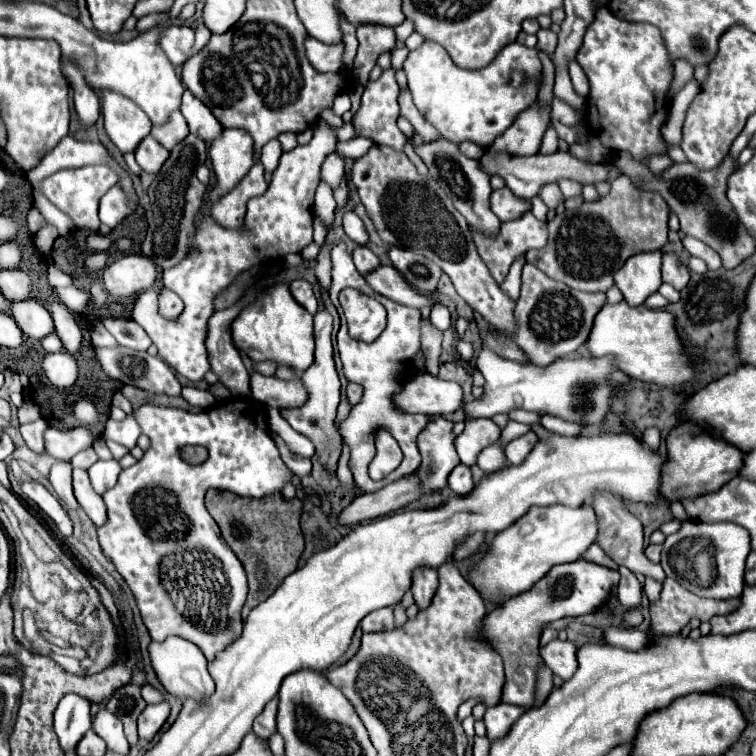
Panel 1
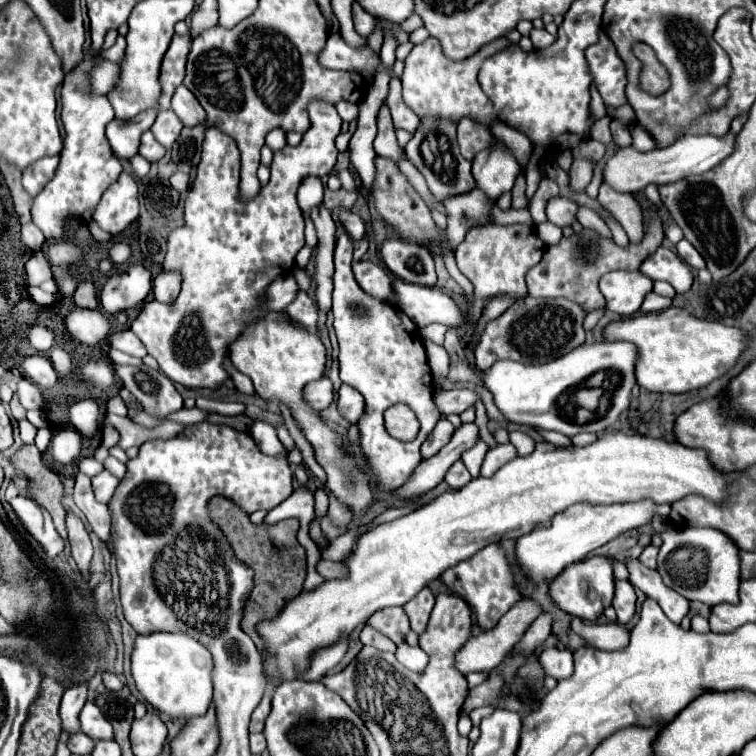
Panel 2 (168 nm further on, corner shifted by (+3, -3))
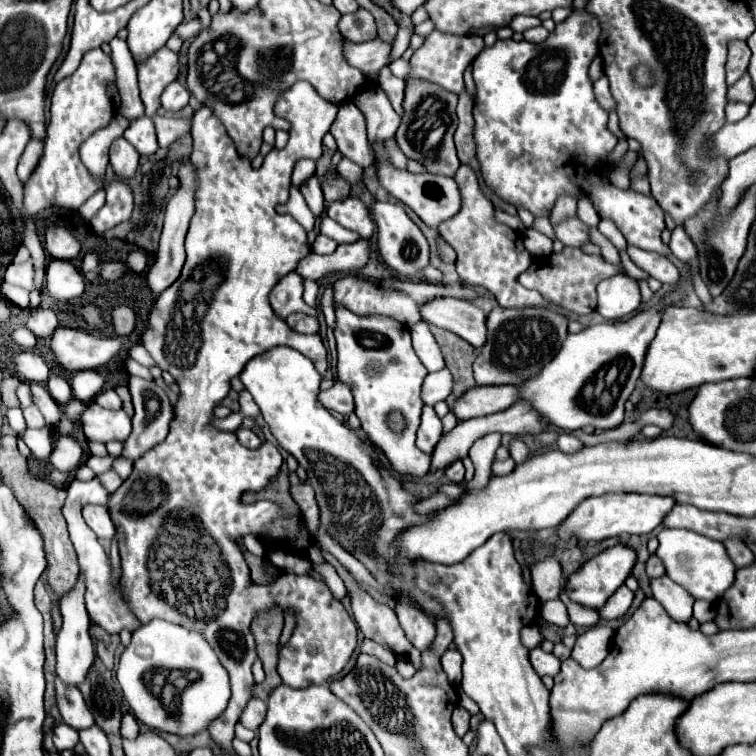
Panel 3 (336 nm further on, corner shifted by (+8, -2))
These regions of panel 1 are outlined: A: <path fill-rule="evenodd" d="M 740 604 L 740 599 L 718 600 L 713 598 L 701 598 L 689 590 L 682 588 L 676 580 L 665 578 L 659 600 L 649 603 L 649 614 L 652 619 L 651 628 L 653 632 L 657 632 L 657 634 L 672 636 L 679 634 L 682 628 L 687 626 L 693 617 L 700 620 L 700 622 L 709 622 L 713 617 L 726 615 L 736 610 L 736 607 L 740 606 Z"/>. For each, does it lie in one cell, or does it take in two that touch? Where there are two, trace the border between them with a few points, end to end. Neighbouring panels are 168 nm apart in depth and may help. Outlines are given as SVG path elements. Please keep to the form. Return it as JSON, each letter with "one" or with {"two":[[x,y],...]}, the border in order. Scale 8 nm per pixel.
{"A":"one"}

